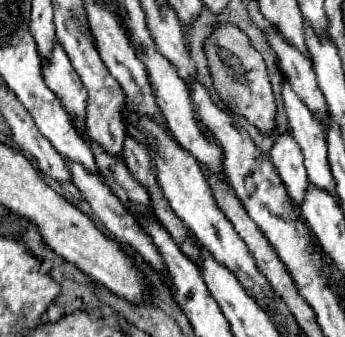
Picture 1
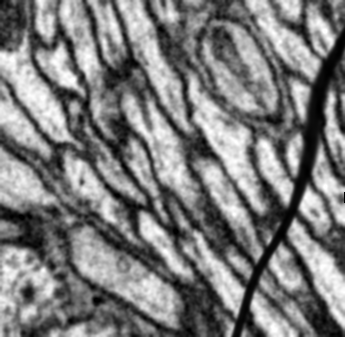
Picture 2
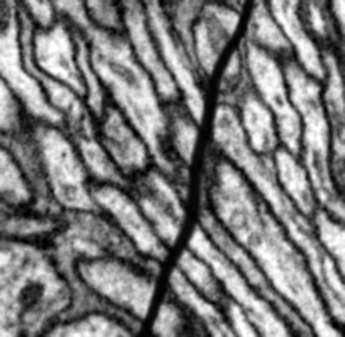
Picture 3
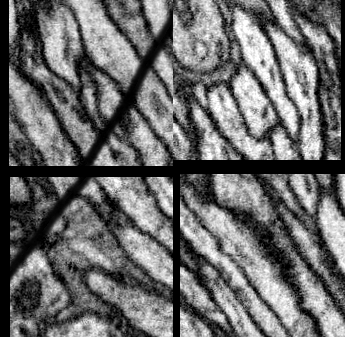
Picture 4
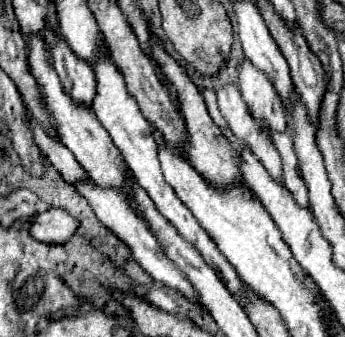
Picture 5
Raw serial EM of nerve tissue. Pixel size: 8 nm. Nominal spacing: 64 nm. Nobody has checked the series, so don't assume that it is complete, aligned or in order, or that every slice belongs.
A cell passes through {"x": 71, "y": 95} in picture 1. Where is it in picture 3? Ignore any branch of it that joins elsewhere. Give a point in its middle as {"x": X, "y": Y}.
{"x": 54, "y": 47}

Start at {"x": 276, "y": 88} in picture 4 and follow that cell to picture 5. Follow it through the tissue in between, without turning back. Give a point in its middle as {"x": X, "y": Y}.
{"x": 255, "y": 38}

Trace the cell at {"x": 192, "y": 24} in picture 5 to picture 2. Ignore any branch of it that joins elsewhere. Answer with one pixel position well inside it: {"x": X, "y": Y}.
{"x": 242, "y": 75}

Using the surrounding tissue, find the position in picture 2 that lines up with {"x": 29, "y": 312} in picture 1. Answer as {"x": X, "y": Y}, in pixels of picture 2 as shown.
{"x": 33, "y": 314}

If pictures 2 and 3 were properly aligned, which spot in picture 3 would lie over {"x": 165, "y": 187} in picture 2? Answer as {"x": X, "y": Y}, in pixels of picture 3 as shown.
{"x": 170, "y": 187}

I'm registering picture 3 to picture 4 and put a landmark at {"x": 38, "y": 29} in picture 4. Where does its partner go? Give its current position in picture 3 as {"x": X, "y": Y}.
{"x": 30, "y": 31}

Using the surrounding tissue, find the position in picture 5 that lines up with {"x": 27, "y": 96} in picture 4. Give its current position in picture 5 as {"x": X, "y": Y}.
{"x": 10, "y": 94}

